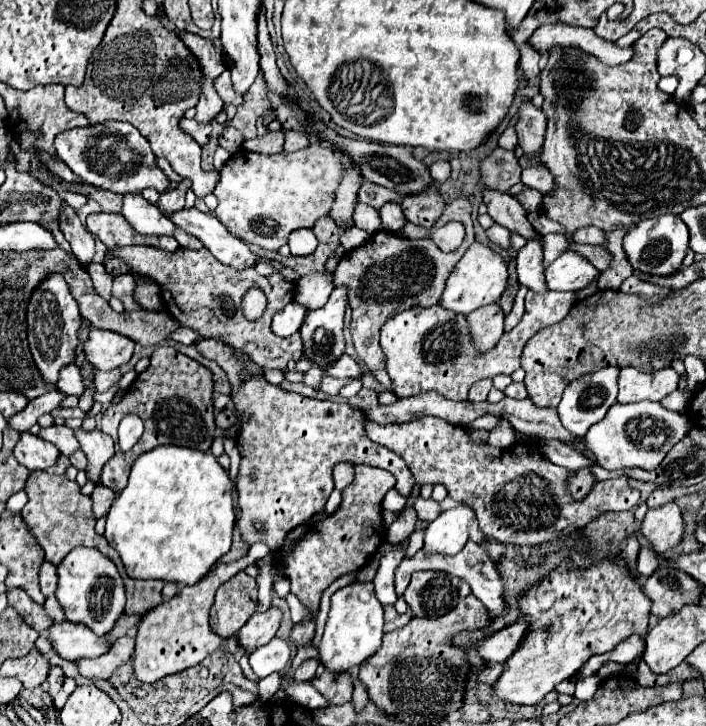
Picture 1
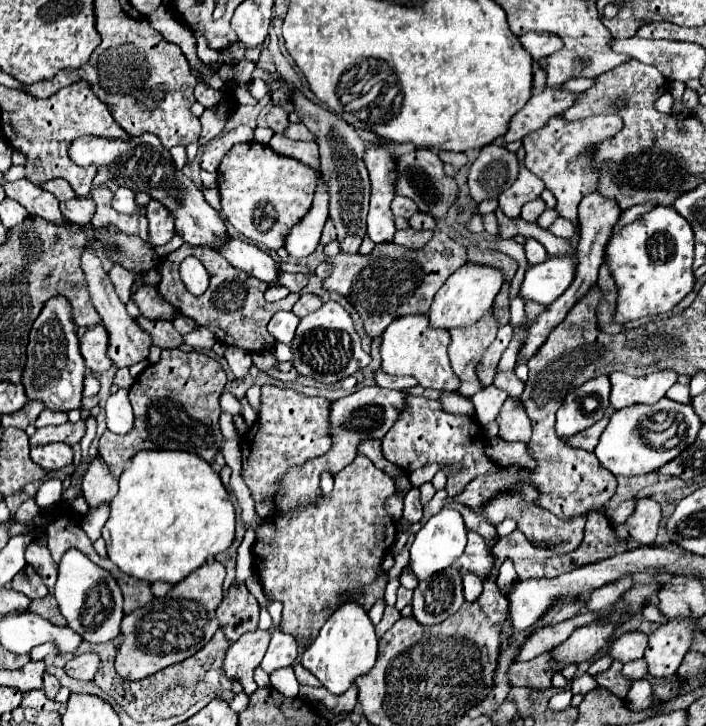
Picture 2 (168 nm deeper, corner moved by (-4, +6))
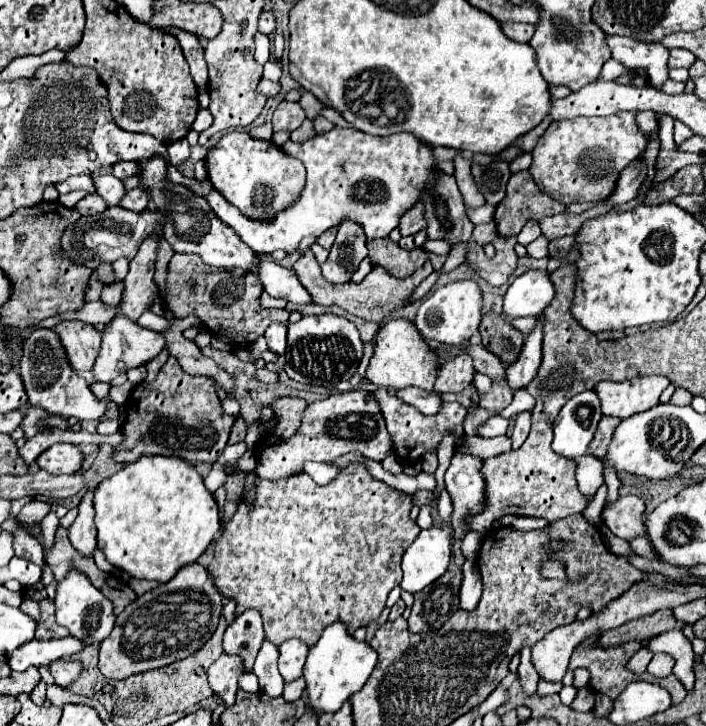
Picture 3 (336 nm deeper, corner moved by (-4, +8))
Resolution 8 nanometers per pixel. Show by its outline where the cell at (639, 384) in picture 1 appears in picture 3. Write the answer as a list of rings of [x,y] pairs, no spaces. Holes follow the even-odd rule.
[[[635,377],[623,383],[601,381],[593,387],[601,401],[603,415],[627,419],[635,413],[643,413],[659,403],[661,391],[669,385],[665,377]]]

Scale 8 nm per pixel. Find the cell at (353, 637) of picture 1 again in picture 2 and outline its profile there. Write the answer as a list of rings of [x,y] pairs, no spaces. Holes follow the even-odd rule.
[[[345,601],[337,607],[337,611],[325,621],[317,639],[303,653],[303,667],[309,669],[331,693],[341,695],[347,687],[359,677],[365,675],[377,659],[379,637],[375,633],[375,625],[369,619],[369,613],[357,601]]]

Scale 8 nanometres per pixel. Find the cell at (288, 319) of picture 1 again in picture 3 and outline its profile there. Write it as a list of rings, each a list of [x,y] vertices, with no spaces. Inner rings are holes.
[[[279,323],[269,325],[269,329],[265,333],[269,351],[273,351],[277,355],[283,355],[285,353],[285,337],[287,337],[285,333],[287,333],[287,327],[285,325],[279,325]]]

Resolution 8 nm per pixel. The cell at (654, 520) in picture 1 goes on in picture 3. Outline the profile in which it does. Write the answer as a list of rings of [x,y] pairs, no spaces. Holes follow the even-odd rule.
[[[627,495],[627,497],[619,497],[611,505],[605,505],[601,519],[613,535],[631,541],[639,535],[645,535],[643,513],[645,513],[643,499],[635,495]]]

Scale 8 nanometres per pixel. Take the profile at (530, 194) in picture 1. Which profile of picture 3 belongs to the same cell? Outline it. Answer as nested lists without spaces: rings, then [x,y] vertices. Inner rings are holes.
[[[527,221],[527,225],[523,227],[523,231],[517,235],[517,241],[519,241],[521,245],[529,245],[529,243],[535,241],[539,235],[541,235],[539,223],[537,223],[537,221]]]

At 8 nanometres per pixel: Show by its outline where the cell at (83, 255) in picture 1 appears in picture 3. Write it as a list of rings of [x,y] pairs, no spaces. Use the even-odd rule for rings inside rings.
[[[115,317],[111,323],[105,325],[105,331],[103,331],[101,351],[99,351],[99,357],[97,357],[95,367],[93,367],[95,383],[113,381],[117,375],[127,373],[133,367],[149,363],[153,357],[157,357],[165,349],[165,345],[167,345],[167,341],[165,341],[165,337],[161,333],[143,329],[137,323],[127,321],[125,317]]]

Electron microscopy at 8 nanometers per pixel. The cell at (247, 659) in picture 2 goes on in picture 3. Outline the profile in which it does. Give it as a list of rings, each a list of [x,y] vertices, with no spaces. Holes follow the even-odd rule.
[[[225,653],[207,669],[209,687],[213,695],[217,695],[225,703],[225,707],[229,707],[235,701],[237,679],[241,673],[243,673],[243,661],[239,663],[239,657],[231,657]]]

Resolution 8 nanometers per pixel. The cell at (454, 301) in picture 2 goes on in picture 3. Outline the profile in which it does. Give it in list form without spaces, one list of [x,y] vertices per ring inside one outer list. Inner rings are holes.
[[[455,281],[433,291],[417,311],[415,327],[425,337],[425,341],[437,341],[443,345],[463,345],[471,339],[481,323],[481,289],[475,281]]]

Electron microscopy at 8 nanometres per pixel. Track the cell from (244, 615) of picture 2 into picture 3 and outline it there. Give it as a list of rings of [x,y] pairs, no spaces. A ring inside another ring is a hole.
[[[251,609],[239,617],[227,627],[223,637],[223,649],[227,655],[239,655],[243,661],[243,671],[253,671],[253,661],[259,653],[259,647],[263,643],[263,623],[257,609]]]

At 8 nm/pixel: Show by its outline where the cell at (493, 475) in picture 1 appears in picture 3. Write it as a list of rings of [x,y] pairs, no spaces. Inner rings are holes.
[[[377,387],[375,391],[371,391],[371,397],[379,403],[381,407],[381,413],[383,413],[383,419],[387,423],[387,431],[395,443],[395,453],[401,461],[415,461],[415,457],[421,457],[423,453],[429,453],[429,451],[437,451],[437,445],[439,441],[443,439],[445,433],[453,431],[459,437],[463,437],[461,433],[461,427],[463,427],[463,419],[465,419],[465,413],[467,409],[461,407],[459,403],[443,403],[443,409],[435,415],[435,417],[427,417],[423,413],[419,413],[419,409],[415,409],[413,405],[407,405],[403,403],[399,397],[395,397],[393,393],[389,393],[387,389],[383,387]]]

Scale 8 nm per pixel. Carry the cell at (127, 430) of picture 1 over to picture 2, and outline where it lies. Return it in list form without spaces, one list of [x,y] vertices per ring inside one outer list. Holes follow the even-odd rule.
[[[119,389],[117,393],[109,395],[105,403],[105,413],[107,413],[107,427],[113,433],[127,435],[135,425],[133,409],[129,401],[129,389]]]

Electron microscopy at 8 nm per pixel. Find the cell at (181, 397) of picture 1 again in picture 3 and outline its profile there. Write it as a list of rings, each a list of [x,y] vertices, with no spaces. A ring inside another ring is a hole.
[[[169,357],[165,367],[159,371],[157,379],[147,387],[135,387],[127,399],[125,405],[125,425],[121,429],[125,443],[115,451],[115,461],[119,463],[133,463],[139,457],[147,455],[163,455],[163,457],[181,457],[185,461],[193,463],[215,463],[219,455],[223,453],[231,427],[235,423],[235,415],[227,415],[221,409],[221,401],[215,393],[215,383],[209,381],[209,377],[191,377],[189,373],[183,373],[179,369],[179,363],[175,357]]]

